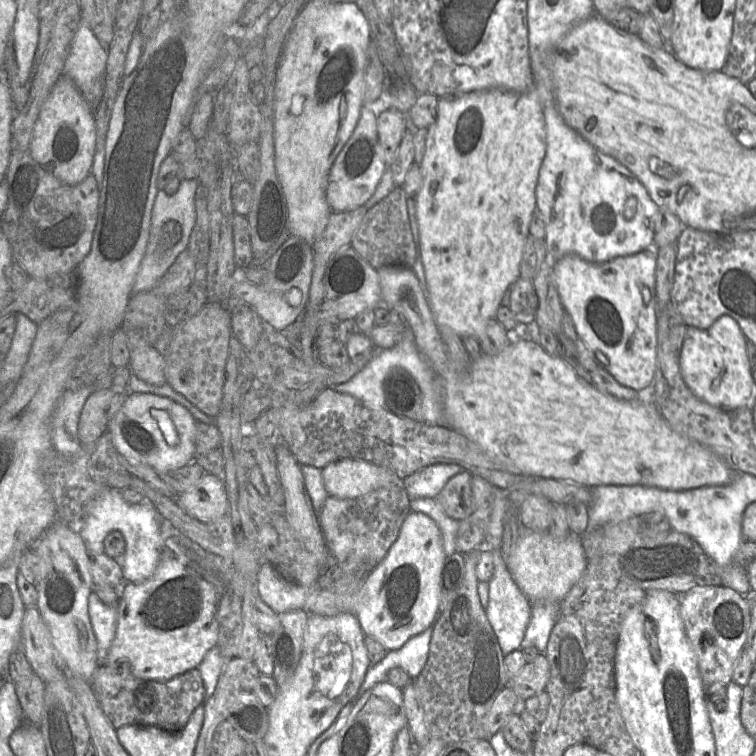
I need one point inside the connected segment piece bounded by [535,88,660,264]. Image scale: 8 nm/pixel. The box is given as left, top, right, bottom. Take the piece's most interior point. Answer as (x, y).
(592, 207)

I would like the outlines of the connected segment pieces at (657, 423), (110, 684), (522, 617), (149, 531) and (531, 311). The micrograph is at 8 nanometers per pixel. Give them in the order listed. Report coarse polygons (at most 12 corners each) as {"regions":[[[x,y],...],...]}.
{"regions":[[[412,268],[377,271],[446,419],[508,470],[690,490],[734,471],[536,339],[450,366]],[[100,664],[91,684],[115,729],[176,732],[206,700],[198,668],[167,681]],[[500,549],[487,618],[504,655],[521,649],[532,602],[517,586]],[[107,489],[71,526],[90,555],[120,531],[122,574],[141,583],[155,572],[164,520],[151,502],[127,503]],[[530,279],[510,287],[509,309],[521,326],[533,325],[538,298]]]}

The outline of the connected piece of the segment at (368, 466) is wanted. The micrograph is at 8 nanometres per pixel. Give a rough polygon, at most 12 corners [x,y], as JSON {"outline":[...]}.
{"outline":[[355,458],[322,468],[330,496],[363,496],[400,484],[387,468]]}

